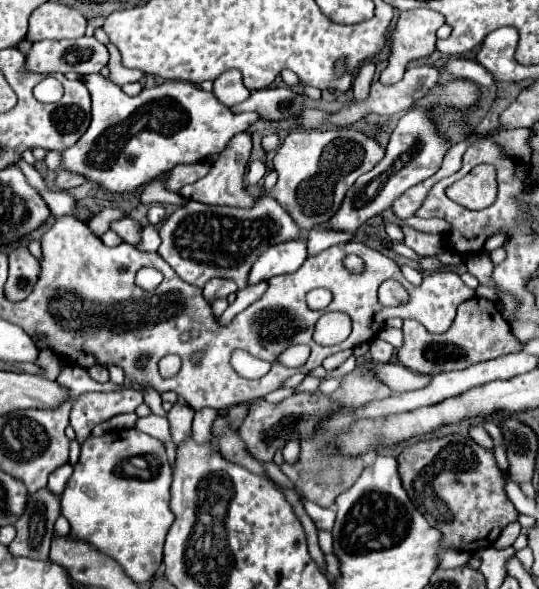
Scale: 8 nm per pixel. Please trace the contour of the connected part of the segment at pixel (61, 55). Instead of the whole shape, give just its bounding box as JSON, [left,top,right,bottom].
[25,38,109,76]

